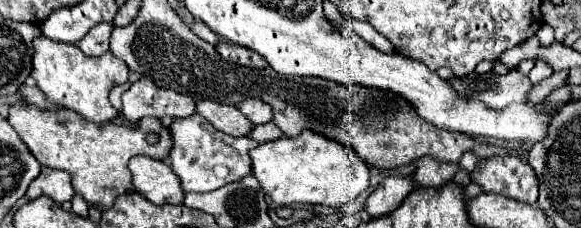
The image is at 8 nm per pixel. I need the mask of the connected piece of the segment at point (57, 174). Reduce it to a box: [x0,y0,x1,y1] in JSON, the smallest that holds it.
[27,166,75,204]

